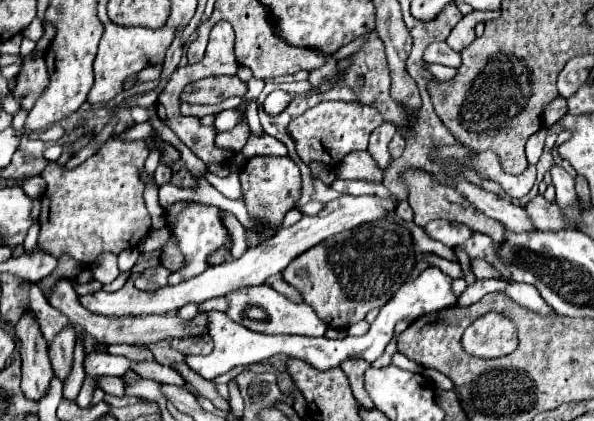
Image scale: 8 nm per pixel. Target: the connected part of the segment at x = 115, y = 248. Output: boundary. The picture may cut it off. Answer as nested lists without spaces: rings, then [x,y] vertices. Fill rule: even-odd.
[[[110,137],[104,147],[74,169],[48,163],[42,171],[46,193],[40,203],[38,247],[54,257],[70,255],[88,267],[102,253],[120,255],[124,249],[138,247],[150,233],[150,215],[144,205],[144,183],[138,169],[144,167],[150,149],[144,139],[124,143]]]

